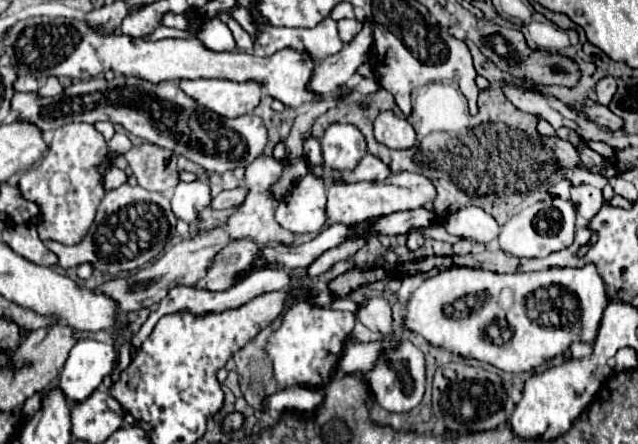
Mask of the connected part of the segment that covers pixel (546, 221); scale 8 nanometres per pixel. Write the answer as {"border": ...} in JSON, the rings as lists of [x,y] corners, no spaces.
{"border":[[[561,197],[533,203],[517,213],[503,225],[503,235],[499,235],[499,245],[505,253],[515,257],[547,257],[553,251],[561,251],[573,243],[575,233],[575,203]]]}

